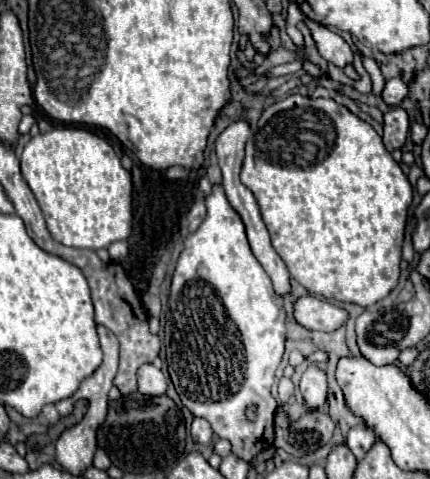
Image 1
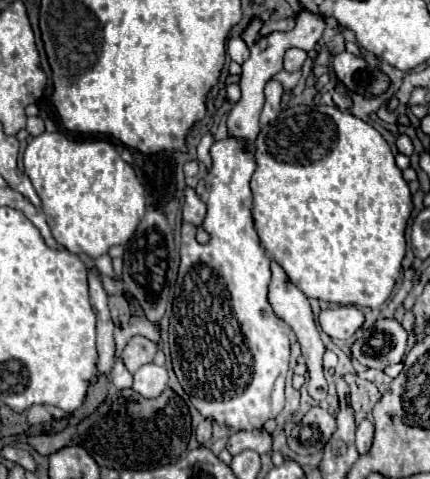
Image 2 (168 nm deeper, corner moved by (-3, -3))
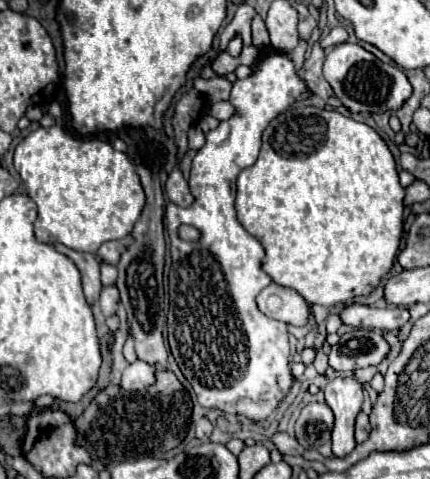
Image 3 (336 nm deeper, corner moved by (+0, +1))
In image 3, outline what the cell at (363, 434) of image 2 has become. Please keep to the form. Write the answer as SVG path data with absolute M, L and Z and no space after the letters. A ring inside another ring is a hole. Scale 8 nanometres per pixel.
M358 413L358 417L356 417L356 443L364 443L368 435L370 435L368 415L366 413Z

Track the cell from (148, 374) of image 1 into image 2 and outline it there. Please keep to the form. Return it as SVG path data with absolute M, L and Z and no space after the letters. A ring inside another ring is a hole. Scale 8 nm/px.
M147 363L133 373L131 389L143 397L159 397L167 387L167 369Z

